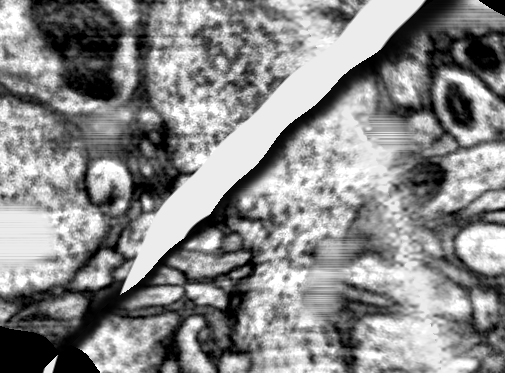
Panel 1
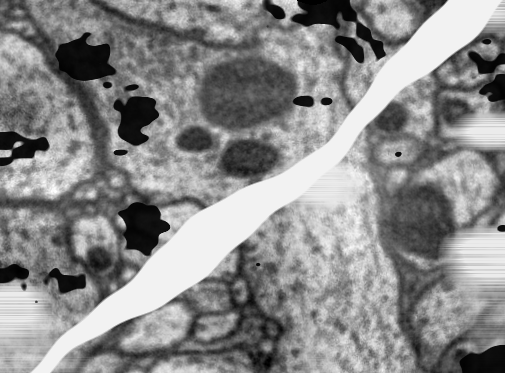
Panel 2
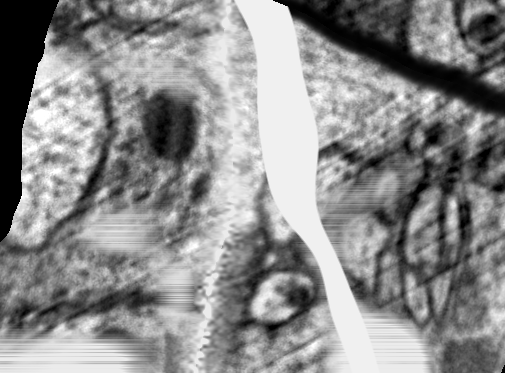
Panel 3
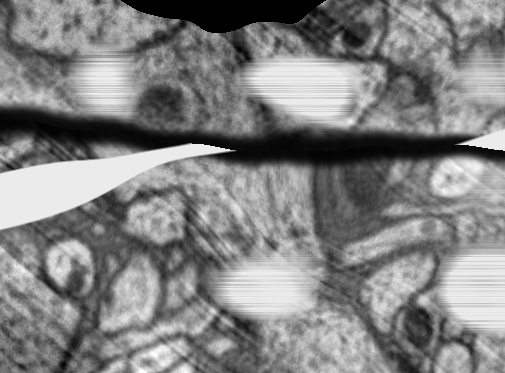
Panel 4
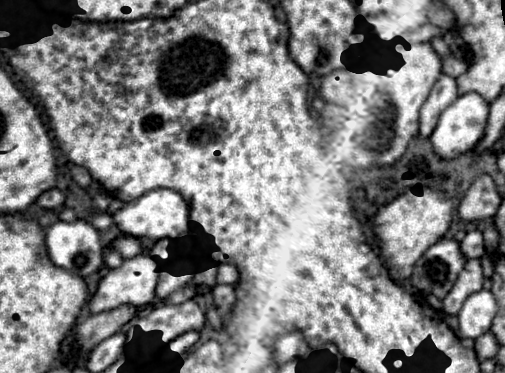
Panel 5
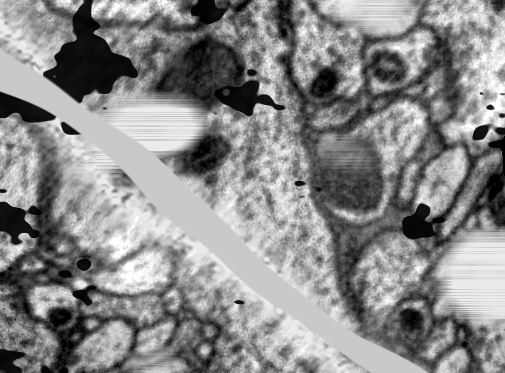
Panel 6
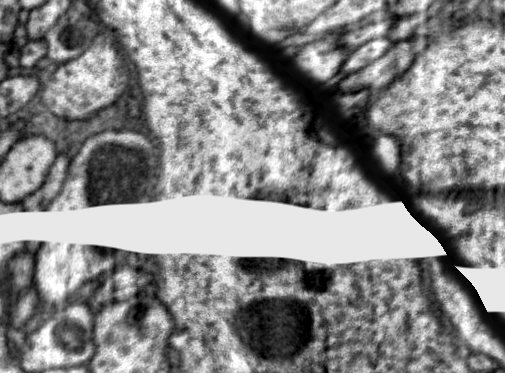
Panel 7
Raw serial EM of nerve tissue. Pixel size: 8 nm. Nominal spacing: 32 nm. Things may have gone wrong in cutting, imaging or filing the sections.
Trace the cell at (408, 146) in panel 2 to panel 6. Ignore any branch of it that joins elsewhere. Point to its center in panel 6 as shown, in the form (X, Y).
(337, 115)

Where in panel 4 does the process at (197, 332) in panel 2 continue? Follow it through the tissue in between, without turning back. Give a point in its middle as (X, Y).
(175, 292)

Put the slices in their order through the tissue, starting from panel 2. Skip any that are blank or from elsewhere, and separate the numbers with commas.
2, 6, 7, 5, 3, 4, 1

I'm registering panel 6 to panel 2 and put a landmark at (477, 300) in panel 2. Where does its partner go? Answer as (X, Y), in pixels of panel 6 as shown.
(416, 258)

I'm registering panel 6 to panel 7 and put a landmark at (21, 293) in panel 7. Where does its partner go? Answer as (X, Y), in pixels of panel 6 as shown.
(440, 96)

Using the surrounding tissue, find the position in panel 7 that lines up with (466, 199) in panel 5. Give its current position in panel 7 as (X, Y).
(26, 99)

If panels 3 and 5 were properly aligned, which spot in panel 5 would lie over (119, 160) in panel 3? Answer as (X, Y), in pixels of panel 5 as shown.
(142, 34)

